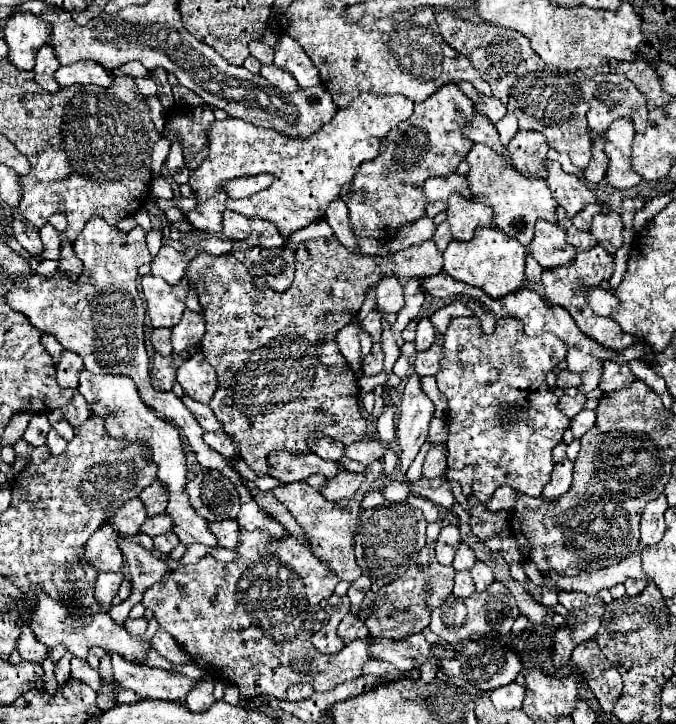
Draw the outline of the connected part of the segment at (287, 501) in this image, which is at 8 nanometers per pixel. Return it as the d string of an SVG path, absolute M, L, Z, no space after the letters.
M306 480L282 484L272 490L274 496L290 510L290 514L296 518L296 522L308 534L314 556L320 558L324 564L328 564L328 568L332 568L332 572L336 572L336 576L346 582L352 582L362 574L362 570L354 558L354 526L358 522L362 498L365 497L365 492L369 487L367 485L360 487L354 500L350 500L350 502L328 502L328 500L324 500L324 496L320 496L318 490L310 488L306 484Z

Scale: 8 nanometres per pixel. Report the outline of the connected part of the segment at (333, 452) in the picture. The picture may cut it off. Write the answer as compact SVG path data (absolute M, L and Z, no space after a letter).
M312 436L310 444L312 444L314 454L318 454L324 460L334 460L336 462L336 460L340 460L344 456L344 444L336 442L336 440L328 438L328 436Z

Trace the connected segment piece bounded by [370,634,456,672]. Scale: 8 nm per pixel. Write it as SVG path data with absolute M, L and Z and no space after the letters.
M414 634L404 642L394 642L386 638L372 638L370 656L376 660L386 660L394 664L402 672L410 672L412 668L420 668L430 658L444 658L444 656L456 656L456 650L452 646L440 646L440 644L428 644L424 634Z

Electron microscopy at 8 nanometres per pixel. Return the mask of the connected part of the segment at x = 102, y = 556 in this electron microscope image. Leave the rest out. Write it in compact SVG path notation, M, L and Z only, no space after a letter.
M108 522L102 524L88 540L84 552L86 558L100 572L120 572L124 566L122 552L118 546L120 532L116 532Z

